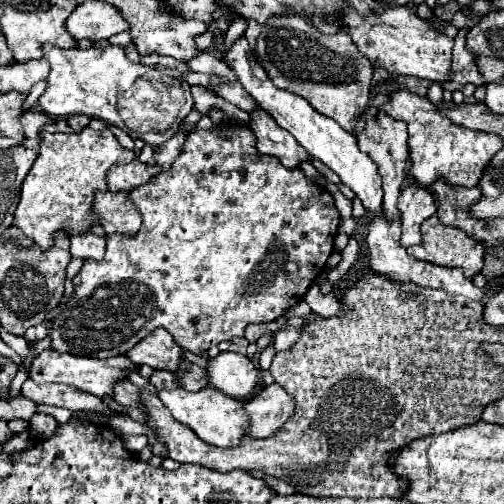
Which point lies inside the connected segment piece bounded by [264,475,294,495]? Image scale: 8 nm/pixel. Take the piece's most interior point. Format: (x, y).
(278, 485)

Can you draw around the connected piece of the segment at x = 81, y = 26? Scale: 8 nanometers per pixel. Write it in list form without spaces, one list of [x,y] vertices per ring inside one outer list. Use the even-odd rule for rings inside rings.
[[[84,1],[66,19],[66,31],[74,39],[110,39],[116,33],[128,31],[128,27],[118,9],[102,1]]]

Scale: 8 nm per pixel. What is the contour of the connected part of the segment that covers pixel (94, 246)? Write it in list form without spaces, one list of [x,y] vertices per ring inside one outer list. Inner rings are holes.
[[[80,233],[70,237],[70,255],[74,259],[96,259],[102,261],[106,251],[104,237],[98,237],[94,233]]]

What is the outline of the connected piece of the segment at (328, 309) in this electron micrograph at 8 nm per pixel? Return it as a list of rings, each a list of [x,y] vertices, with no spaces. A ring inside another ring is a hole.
[[[312,285],[304,297],[304,301],[310,305],[310,309],[320,315],[320,317],[334,317],[338,315],[338,311],[342,309],[342,301],[340,297],[332,291],[322,295],[322,291],[318,289],[318,285]]]

